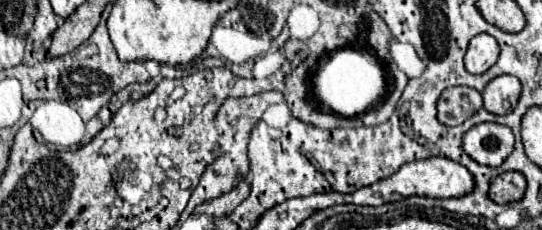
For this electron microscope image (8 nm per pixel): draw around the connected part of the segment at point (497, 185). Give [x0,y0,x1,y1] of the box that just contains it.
[488,172,526,204]

